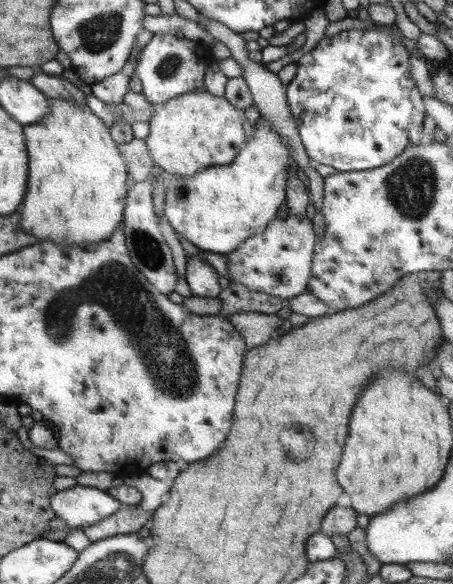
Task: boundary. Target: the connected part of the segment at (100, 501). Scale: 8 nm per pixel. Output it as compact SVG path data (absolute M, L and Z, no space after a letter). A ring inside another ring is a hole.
M76 485L58 490L50 497L54 515L69 528L84 528L116 514L124 505L98 488Z

